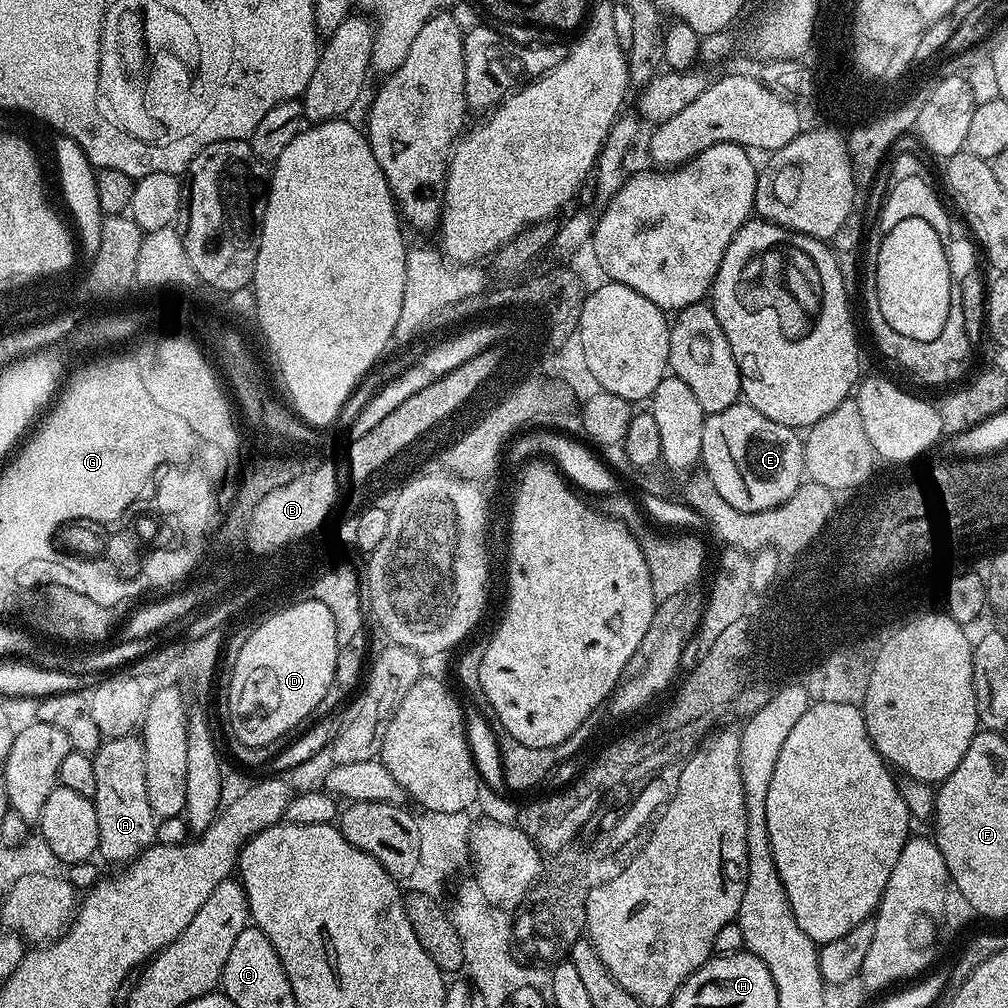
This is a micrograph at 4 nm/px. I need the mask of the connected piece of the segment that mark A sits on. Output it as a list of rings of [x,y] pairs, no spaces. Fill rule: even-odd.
[[[139,735],[105,739],[92,756],[94,766],[94,803],[98,814],[98,856],[108,864],[127,866],[157,843],[158,818],[146,794],[146,754]]]

